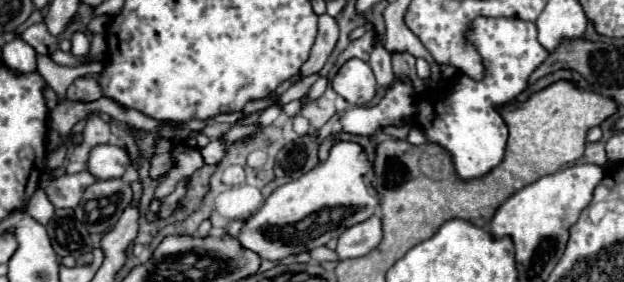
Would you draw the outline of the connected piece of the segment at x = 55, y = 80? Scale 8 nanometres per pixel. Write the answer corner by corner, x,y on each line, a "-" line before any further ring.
37,57
37,73
45,79
45,83
55,89
55,93
59,97
65,97
65,91
67,87
77,79
77,77
83,77
87,73
99,73
101,69
105,67
105,61
97,61
97,63
85,63
85,65
79,65
79,67
63,67
63,65
57,65
53,63
51,59
43,59
43,57

